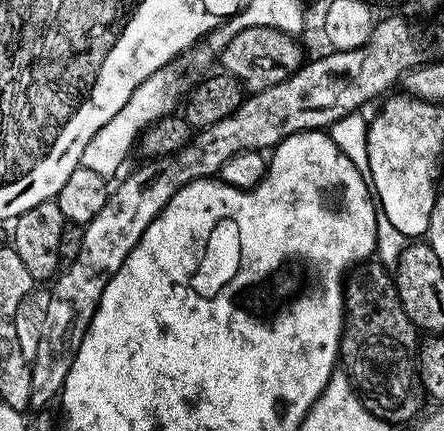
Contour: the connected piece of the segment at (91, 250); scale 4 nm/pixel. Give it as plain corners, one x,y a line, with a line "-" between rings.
387,16
384,20
376,19
371,30
371,37
364,42
362,48
344,52
331,50
328,53
328,56
323,56
320,60
308,59
288,80
277,82
260,92
251,92
243,103
237,106
237,110
233,114
229,114
229,118
221,118
221,122
213,122
213,126
198,129
187,145
181,146
175,153
168,156
148,159
136,172
129,173
127,177
124,175
118,181
120,184
116,188
114,185
105,206
101,206
101,211
97,213
97,218
82,225
81,250
77,250
74,264
66,265
65,271
54,281
55,288
50,289
51,297
49,298
49,311
45,317
45,330
41,330
41,343
37,345
37,358
31,365
29,404
32,409
42,409
39,408
42,404
49,403
54,396
56,399
62,393
65,378
73,366
73,358
89,330
89,322
101,302
101,294
105,294
105,286
111,281
113,274
117,274
117,270
121,270
121,262
125,262
125,258
129,258
129,254
133,250
133,246
137,246
141,234
145,234
147,227
159,217
161,210
173,198
173,194
177,194
177,190
189,186
189,182
194,180
218,177
222,167
234,155
247,151
258,152
274,149
275,145
283,141
286,136
292,136
298,132
330,129
331,125
336,124
341,118
358,113
362,109
359,107
366,100
376,99
375,101
378,101
384,94
390,93
394,89
391,87
398,80
400,83
412,68
420,67
428,59
426,46
415,37
410,22
403,16

